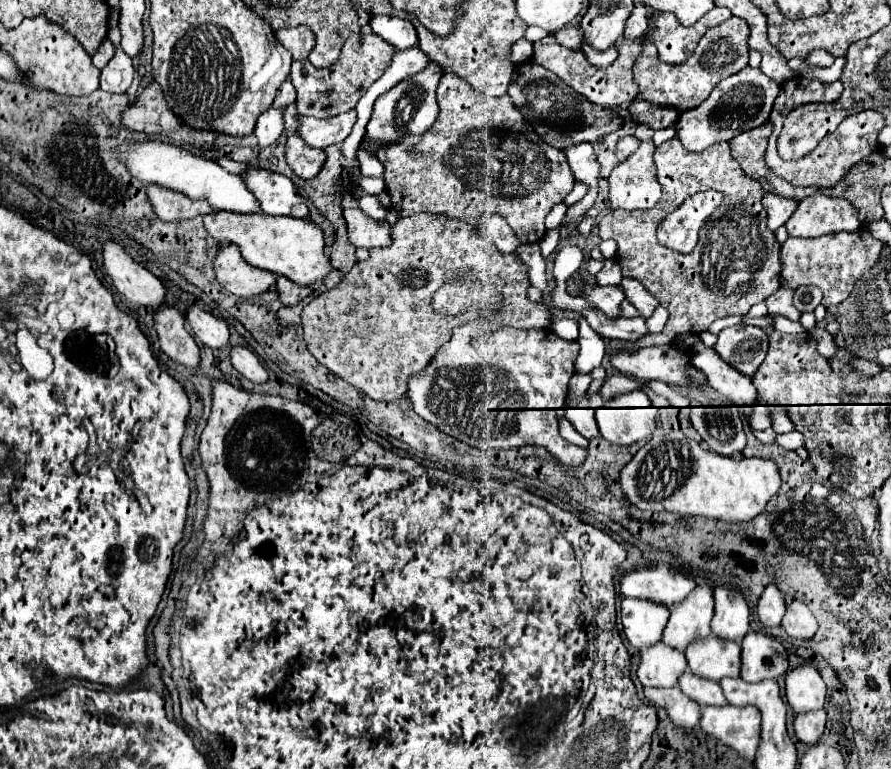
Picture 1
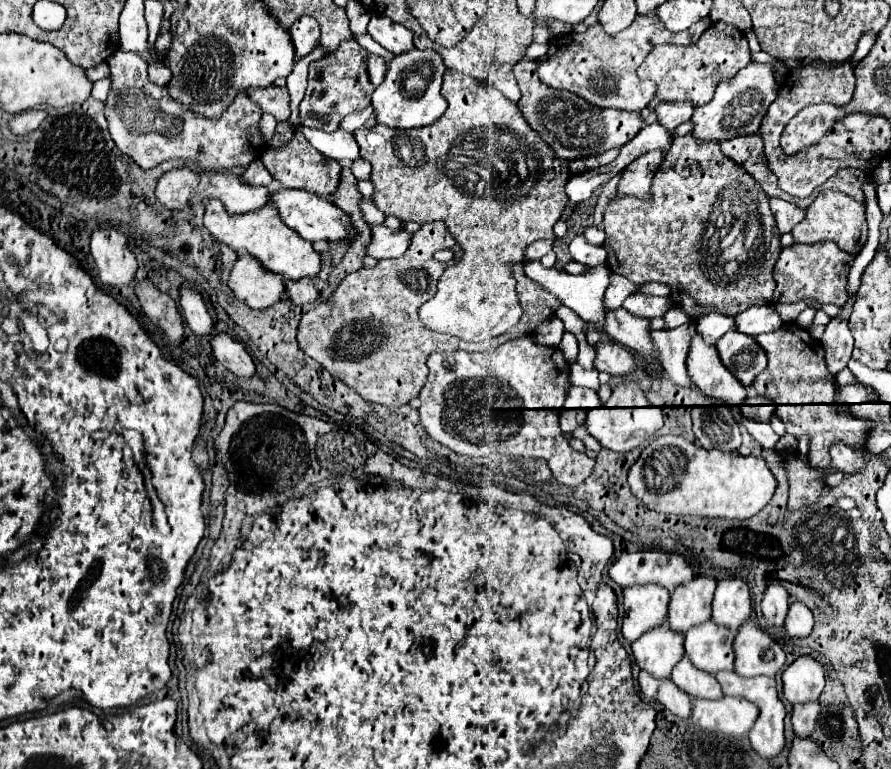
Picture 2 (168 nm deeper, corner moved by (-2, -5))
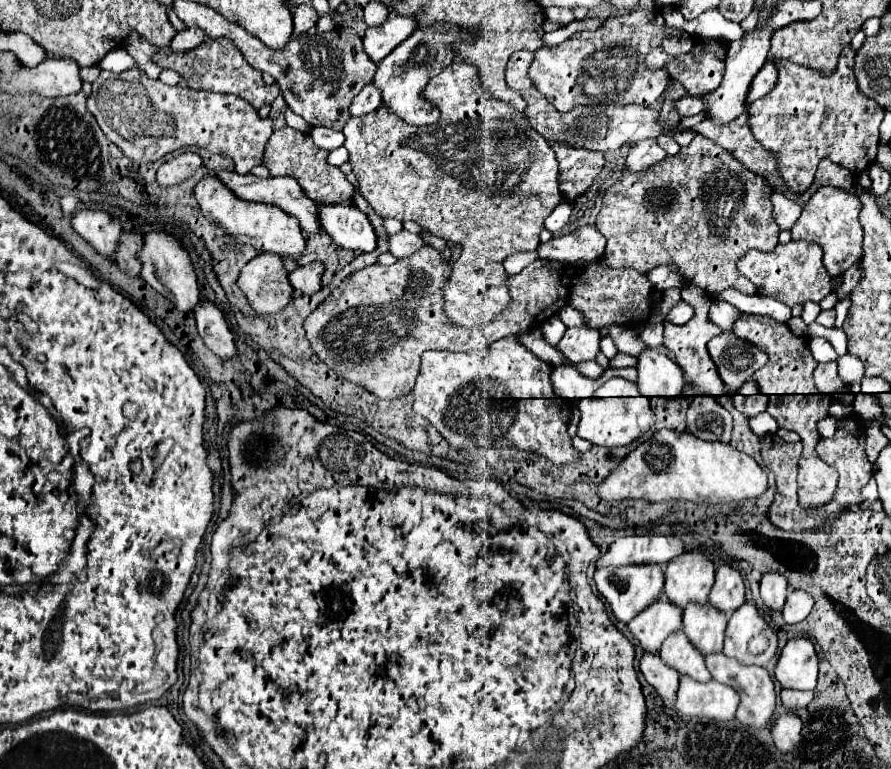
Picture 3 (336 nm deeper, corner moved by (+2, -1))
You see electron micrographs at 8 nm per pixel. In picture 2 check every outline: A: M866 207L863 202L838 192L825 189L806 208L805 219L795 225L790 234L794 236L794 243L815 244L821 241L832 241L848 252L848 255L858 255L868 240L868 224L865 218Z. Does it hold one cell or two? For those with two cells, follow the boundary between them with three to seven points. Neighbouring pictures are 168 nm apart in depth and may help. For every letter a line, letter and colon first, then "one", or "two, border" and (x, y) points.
A: one

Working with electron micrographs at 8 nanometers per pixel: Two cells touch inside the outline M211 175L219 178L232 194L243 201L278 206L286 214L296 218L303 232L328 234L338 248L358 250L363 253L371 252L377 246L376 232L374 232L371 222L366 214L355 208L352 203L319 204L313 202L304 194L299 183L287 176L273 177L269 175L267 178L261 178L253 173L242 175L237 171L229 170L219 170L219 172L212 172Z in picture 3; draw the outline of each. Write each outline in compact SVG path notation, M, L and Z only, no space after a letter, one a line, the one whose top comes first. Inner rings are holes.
M219 170L219 172L212 172L211 175L219 178L237 198L246 202L257 202L278 206L281 210L285 211L286 214L296 218L303 232L321 232L317 219L316 202L313 202L313 200L309 199L309 197L304 194L299 183L293 178L287 176L273 177L270 175L267 178L261 178L253 175L253 173L242 175L238 174L237 171L231 172L229 170Z
M316 203L317 219L320 231L328 234L329 238L338 248L351 251L371 252L377 246L376 232L366 214L352 205L343 204L319 204Z

